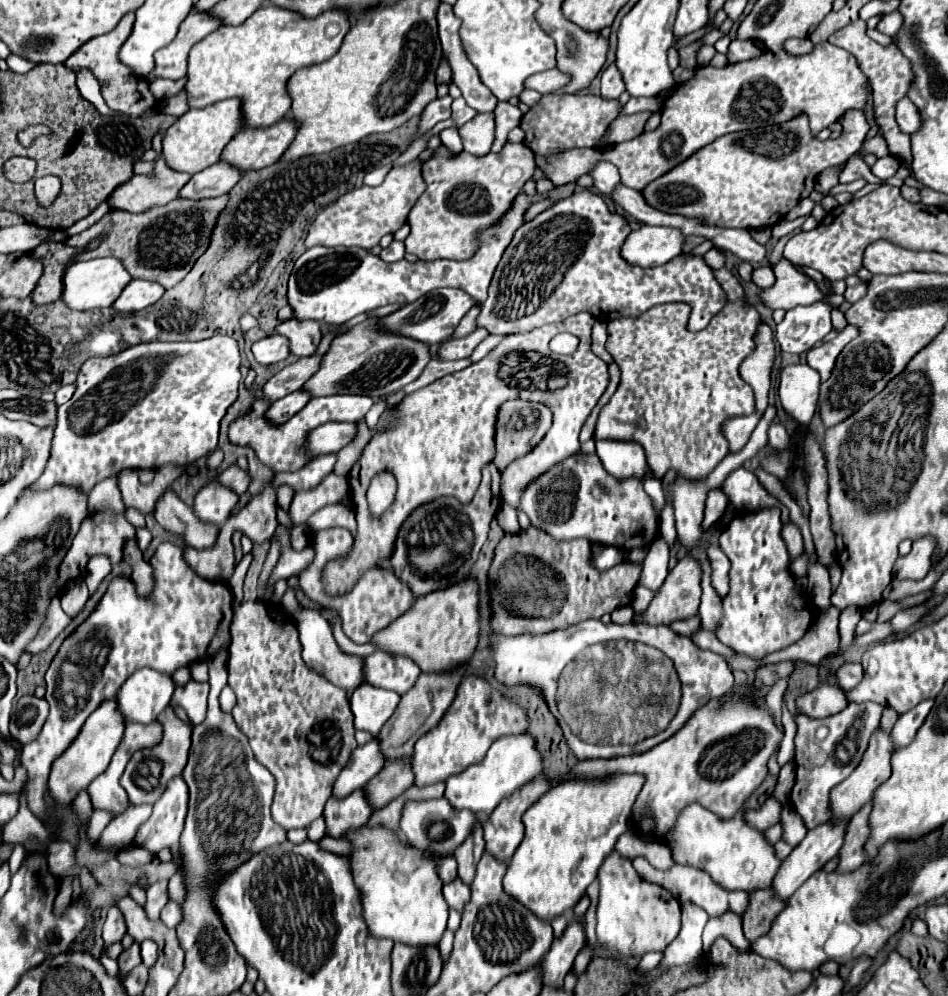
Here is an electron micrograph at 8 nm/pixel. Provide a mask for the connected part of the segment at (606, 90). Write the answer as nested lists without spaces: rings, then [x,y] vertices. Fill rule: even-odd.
[[[613,62],[601,74],[601,96],[605,96],[605,98],[619,98],[623,90],[625,90],[623,76],[621,76],[621,72],[617,70],[617,66]]]

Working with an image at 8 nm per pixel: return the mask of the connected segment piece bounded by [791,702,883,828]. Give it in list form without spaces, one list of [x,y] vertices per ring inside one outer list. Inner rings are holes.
[[[851,702],[845,710],[827,716],[827,718],[811,718],[807,714],[797,714],[797,736],[795,736],[795,764],[797,764],[797,782],[791,792],[791,804],[801,812],[805,826],[815,828],[829,820],[829,792],[833,786],[837,786],[841,780],[845,780],[861,762],[863,752],[869,746],[869,738],[879,728],[883,706],[875,702]],[[825,730],[825,736],[819,736],[819,732]],[[815,740],[819,748],[827,754],[825,762],[821,766],[813,764],[807,754],[807,742]]]

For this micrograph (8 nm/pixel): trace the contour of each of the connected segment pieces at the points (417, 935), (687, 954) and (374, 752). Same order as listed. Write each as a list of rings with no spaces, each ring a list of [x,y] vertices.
[[[359,828],[349,832],[347,838],[353,842],[353,874],[363,898],[363,916],[373,936],[391,938],[395,942],[405,942],[409,946],[437,946],[447,930],[449,908],[441,894],[441,878],[435,872],[435,864],[421,856],[417,848],[403,848],[399,836],[387,828]]]
[[[683,902],[681,912],[683,912],[681,932],[679,932],[677,940],[673,940],[673,944],[669,944],[669,948],[665,948],[663,958],[657,966],[663,972],[667,972],[671,968],[677,968],[677,966],[691,964],[703,952],[701,934],[703,934],[703,928],[705,928],[707,920],[709,920],[707,912],[693,902]]]
[[[377,740],[365,746],[357,746],[355,752],[351,754],[349,764],[341,770],[341,774],[337,776],[333,784],[333,798],[343,800],[355,790],[363,788],[383,768],[383,762],[385,760],[383,760]]]

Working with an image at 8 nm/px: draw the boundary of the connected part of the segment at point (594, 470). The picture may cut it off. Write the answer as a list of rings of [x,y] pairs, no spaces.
[[[573,454],[561,464],[553,466],[545,476],[537,478],[521,498],[521,510],[529,516],[535,528],[545,530],[555,540],[587,538],[593,544],[615,546],[621,550],[645,548],[657,534],[657,516],[653,500],[643,490],[641,482],[635,488],[625,488],[637,478],[615,480],[603,468],[597,454]]]

